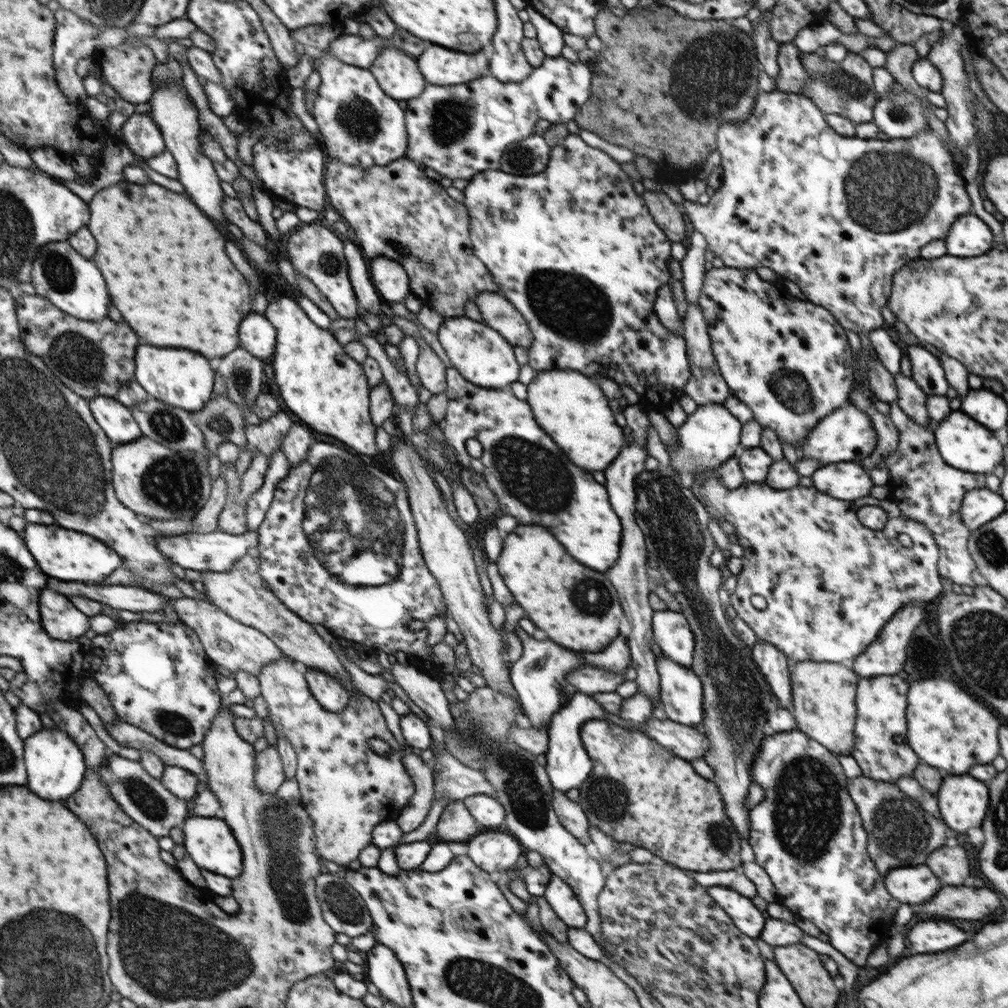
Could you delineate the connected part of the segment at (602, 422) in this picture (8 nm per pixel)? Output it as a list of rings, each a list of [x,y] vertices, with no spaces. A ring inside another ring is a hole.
[[[548,370],[540,372],[534,382],[530,382],[528,388],[528,400],[526,402],[532,406],[531,410],[538,422],[538,426],[568,454],[568,458],[584,468],[584,470],[602,470],[618,456],[618,452],[624,448],[624,432],[616,424],[614,414],[608,406],[608,398],[602,394],[602,390],[584,374],[574,372],[574,370]]]

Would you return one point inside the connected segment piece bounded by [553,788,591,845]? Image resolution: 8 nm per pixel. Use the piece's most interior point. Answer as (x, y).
(571, 815)

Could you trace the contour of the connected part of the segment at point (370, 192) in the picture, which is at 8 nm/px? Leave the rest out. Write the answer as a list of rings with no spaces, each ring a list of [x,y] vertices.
[[[405,156],[386,166],[364,169],[358,165],[346,165],[338,158],[327,158],[324,185],[334,207],[349,228],[354,229],[367,259],[387,256],[395,260],[409,277],[409,287],[424,306],[435,308],[443,318],[464,317],[464,305],[483,292],[499,293],[498,283],[485,264],[474,254],[469,233],[466,206],[450,198],[445,188],[427,178],[418,164]]]

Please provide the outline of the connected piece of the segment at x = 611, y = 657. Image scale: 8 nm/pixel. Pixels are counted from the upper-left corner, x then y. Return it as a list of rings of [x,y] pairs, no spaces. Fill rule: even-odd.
[[[621,633],[614,641],[598,652],[578,651],[578,655],[587,662],[588,665],[596,668],[605,668],[614,672],[625,672],[631,665],[630,648],[628,648],[627,637]]]

